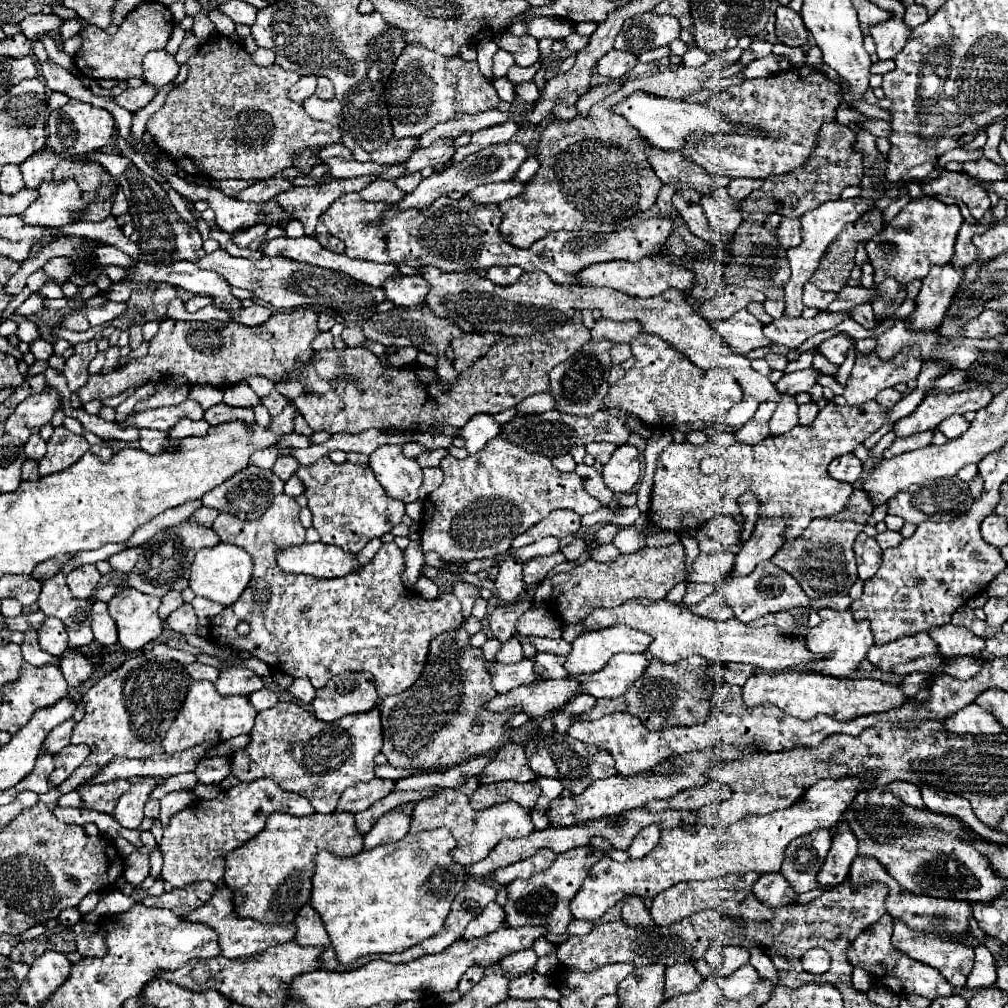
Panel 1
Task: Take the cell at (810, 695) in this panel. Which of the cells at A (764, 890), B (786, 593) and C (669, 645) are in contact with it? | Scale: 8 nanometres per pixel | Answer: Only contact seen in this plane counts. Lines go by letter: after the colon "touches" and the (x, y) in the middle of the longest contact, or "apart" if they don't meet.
A: apart
B: apart
C: touches (779, 671)

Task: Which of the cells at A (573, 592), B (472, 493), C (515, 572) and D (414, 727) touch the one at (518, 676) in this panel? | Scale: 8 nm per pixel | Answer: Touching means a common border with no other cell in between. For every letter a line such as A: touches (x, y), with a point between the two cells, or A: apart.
A: apart
B: apart
C: apart
D: touches (492, 676)

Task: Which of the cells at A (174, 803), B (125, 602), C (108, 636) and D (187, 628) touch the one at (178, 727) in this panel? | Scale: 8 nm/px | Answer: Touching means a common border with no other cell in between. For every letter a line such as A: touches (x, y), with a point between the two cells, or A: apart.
A: apart
B: apart
C: apart
D: apart

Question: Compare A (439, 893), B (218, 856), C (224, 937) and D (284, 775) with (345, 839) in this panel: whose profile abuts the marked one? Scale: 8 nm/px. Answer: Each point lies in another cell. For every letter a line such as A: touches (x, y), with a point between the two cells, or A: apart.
A: touches (313, 865)
B: touches (259, 832)
C: touches (247, 917)
D: touches (324, 813)

